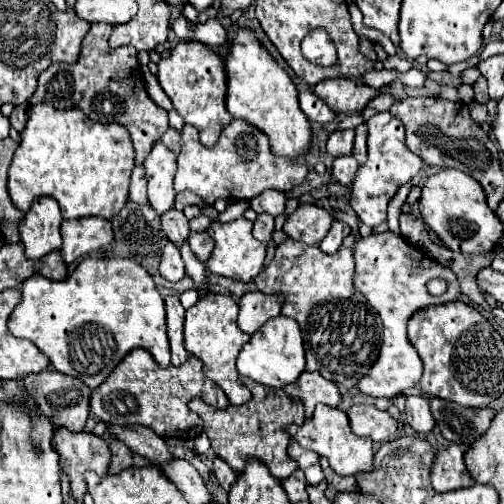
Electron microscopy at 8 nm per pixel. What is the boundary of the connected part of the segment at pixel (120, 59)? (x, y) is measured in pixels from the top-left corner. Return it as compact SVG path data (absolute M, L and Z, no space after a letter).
M95 23L91 25L89 33L83 37L81 43L81 55L77 63L53 63L47 67L41 77L37 91L31 95L29 103L17 105L9 117L11 127L17 131L23 131L31 107L37 103L51 103L55 109L81 109L85 115L99 123L117 123L123 125L133 141L135 147L135 165L141 165L143 159L149 155L155 141L163 137L163 133L169 129L167 123L167 111L157 107L143 85L143 79L139 77L139 63L137 63L137 51L135 47L117 47L111 49L107 45L107 39L111 35L111 25L107 23Z

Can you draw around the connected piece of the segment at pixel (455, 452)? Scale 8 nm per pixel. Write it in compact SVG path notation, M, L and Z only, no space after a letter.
M451 443L447 449L437 453L437 459L431 469L431 485L437 493L447 493L463 487L471 487L475 481L471 479L463 455L469 447Z

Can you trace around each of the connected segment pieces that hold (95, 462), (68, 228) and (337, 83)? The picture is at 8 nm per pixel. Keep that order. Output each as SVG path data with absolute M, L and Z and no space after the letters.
M57 427L53 447L61 455L61 467L71 479L71 495L83 501L87 493L85 471L105 475L109 469L111 453L107 441L93 433L71 433L65 427Z
M99 217L63 221L61 235L63 235L61 255L63 255L65 263L73 263L75 259L79 259L91 251L97 251L113 241L111 221L99 219Z
M333 77L319 81L313 91L335 111L335 113L357 113L367 107L367 103L379 93L377 89L365 85L363 81Z

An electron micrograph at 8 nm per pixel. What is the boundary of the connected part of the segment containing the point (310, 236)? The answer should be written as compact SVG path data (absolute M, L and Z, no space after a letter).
M303 203L299 205L285 221L283 231L289 239L301 241L307 245L319 245L321 239L327 235L333 217L319 205Z

